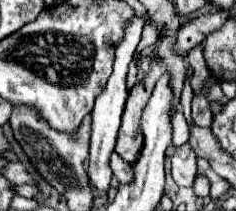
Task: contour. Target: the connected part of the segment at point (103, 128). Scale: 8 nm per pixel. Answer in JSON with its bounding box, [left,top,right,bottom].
[88,16,148,190]

